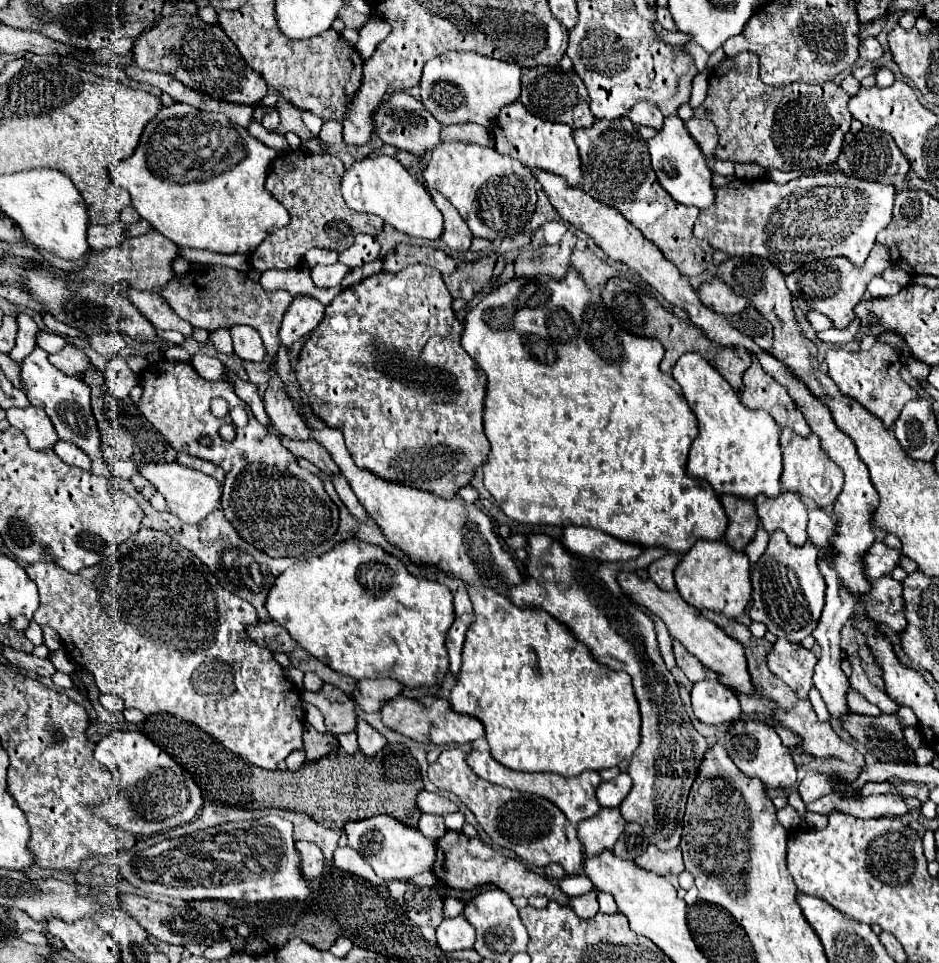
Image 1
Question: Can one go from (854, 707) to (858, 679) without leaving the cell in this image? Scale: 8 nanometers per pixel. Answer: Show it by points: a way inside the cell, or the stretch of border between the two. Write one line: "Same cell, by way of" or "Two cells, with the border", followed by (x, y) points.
Two cells, with the border (850, 688), (863, 695), (867, 701), (877, 705), (882, 712)

